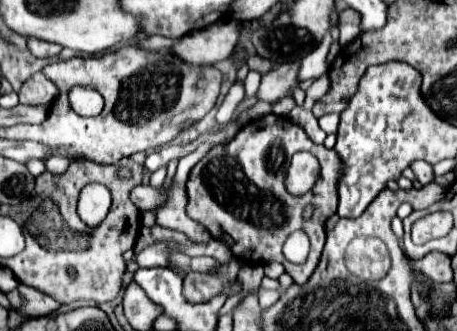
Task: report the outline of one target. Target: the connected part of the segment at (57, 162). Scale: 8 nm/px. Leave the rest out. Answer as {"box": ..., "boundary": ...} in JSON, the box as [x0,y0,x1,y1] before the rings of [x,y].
{"box":[45,157,71,175],"boundary":[[[51,157],[51,159],[45,161],[47,171],[49,171],[51,175],[61,175],[61,173],[65,173],[67,167],[69,167],[69,163],[71,163],[71,161],[65,159],[65,157]]]}

